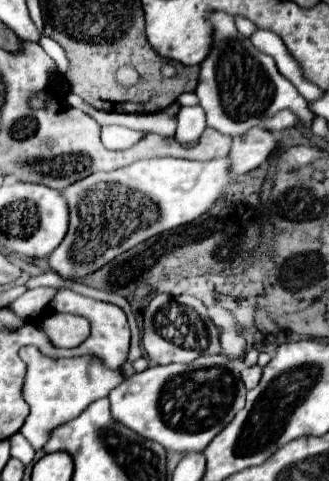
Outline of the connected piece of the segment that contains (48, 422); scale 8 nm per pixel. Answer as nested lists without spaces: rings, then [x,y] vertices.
[[[25,346],[21,348],[19,354],[27,362],[23,398],[31,406],[31,414],[27,416],[21,428],[21,434],[31,442],[35,450],[43,448],[53,428],[77,418],[91,402],[105,398],[123,380],[119,370],[109,370],[99,360],[93,360],[87,356],[51,360],[41,356],[41,352],[35,346]]]

